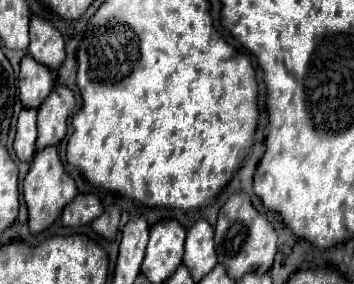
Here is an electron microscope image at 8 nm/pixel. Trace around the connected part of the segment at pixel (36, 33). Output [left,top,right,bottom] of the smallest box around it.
[29,16,65,70]

